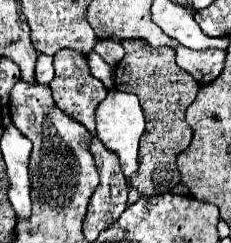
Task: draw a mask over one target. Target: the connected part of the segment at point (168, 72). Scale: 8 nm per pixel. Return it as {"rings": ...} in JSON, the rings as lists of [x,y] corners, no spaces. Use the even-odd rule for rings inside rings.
{"rings":[[[124,40],[126,54],[116,66],[116,88],[122,92],[132,92],[138,96],[146,118],[146,130],[140,138],[140,166],[130,178],[130,184],[144,196],[158,196],[170,192],[180,182],[180,172],[176,158],[184,152],[192,140],[192,128],[184,118],[186,108],[194,102],[200,84],[184,70],[178,68],[174,60],[174,50],[152,48],[144,40]]]}

